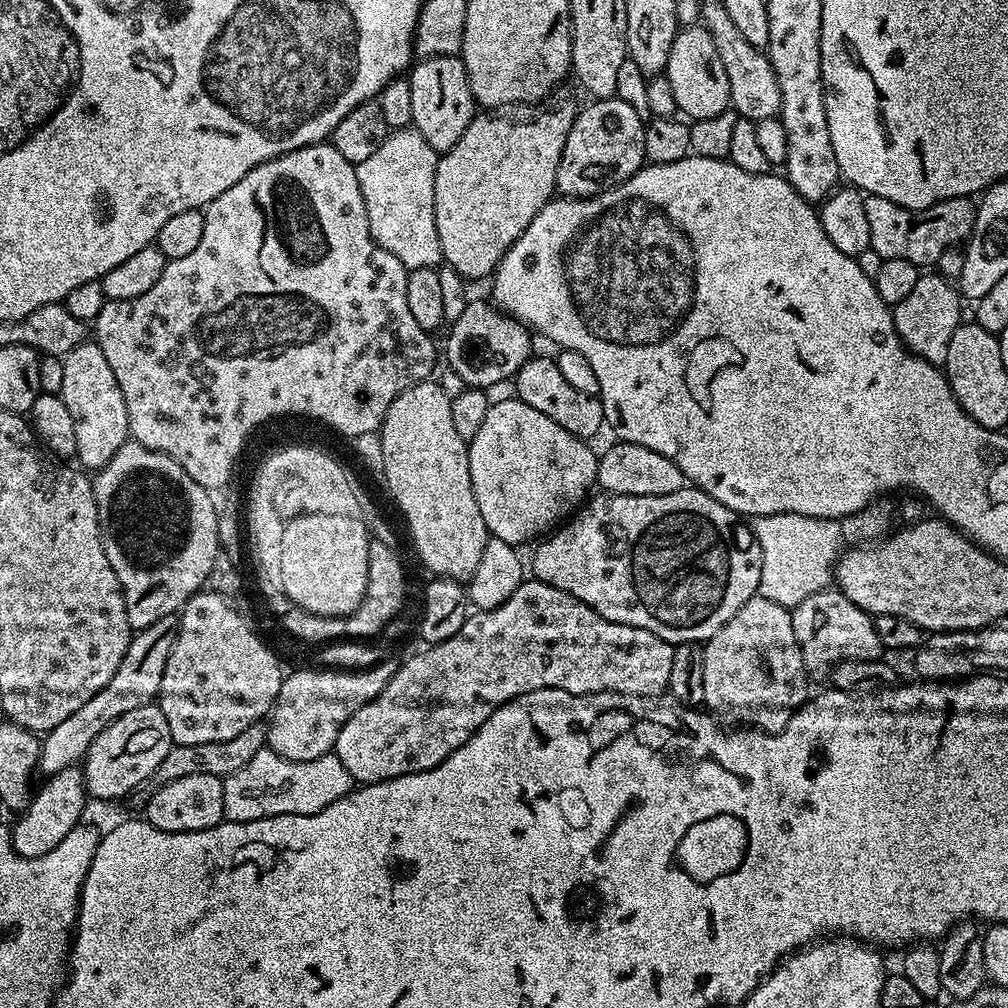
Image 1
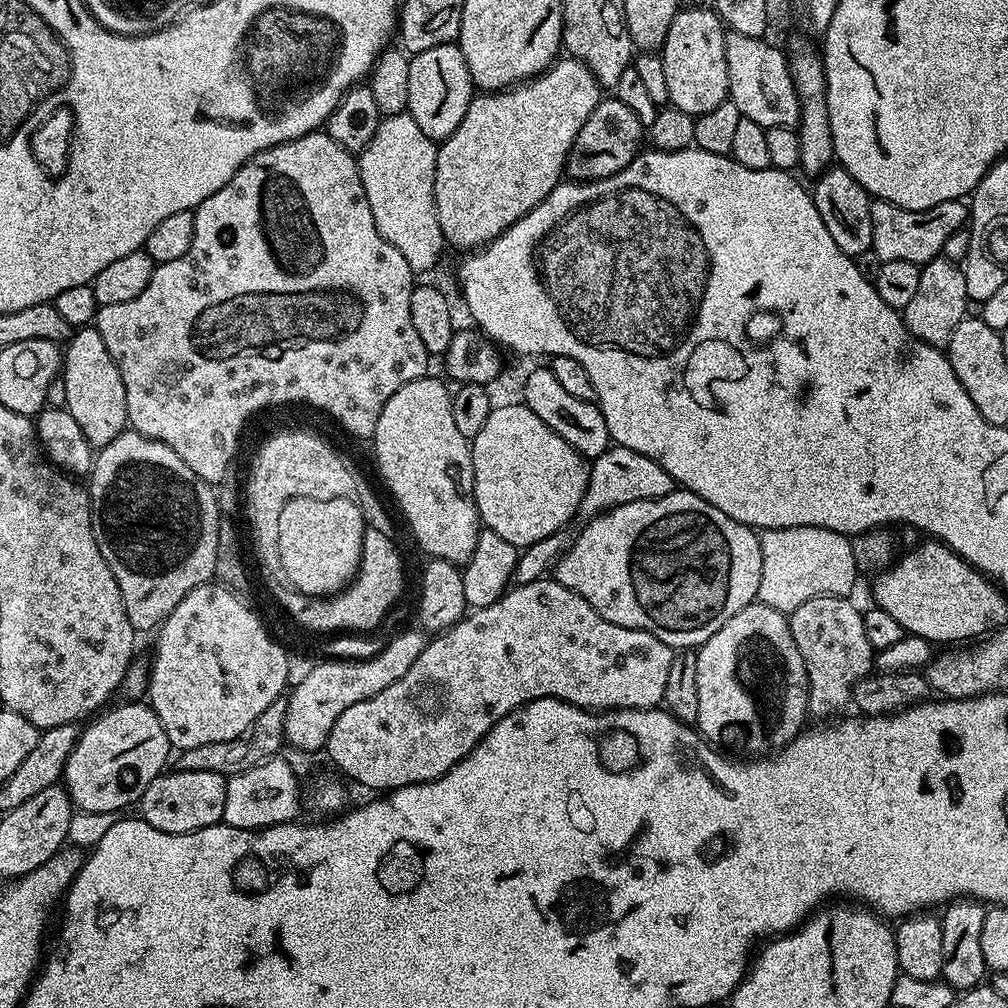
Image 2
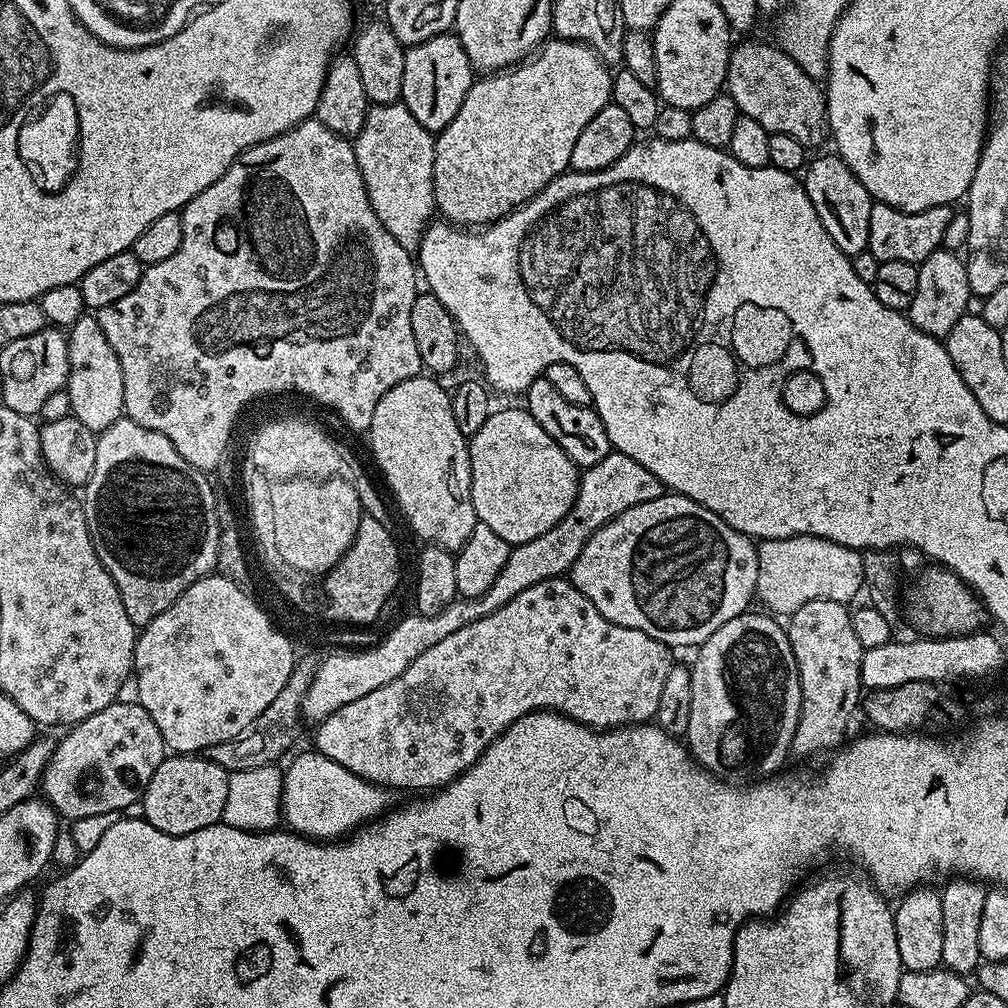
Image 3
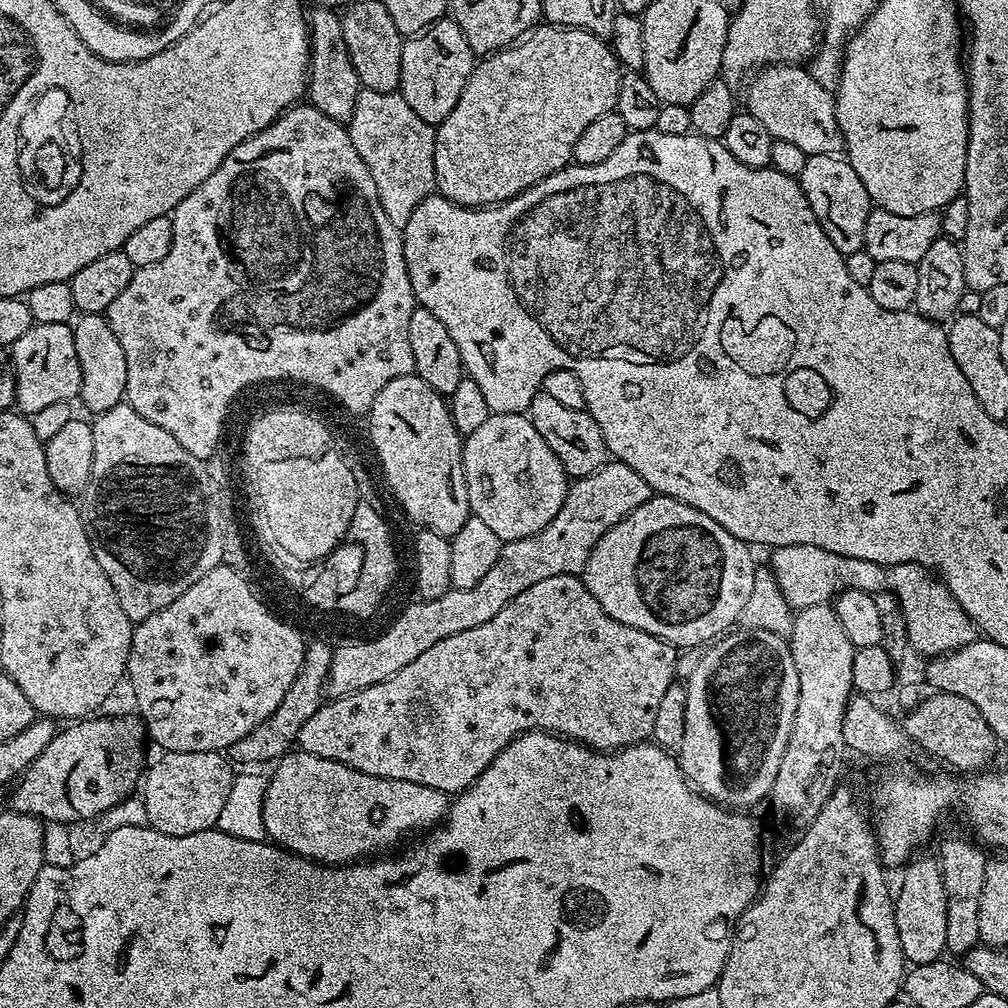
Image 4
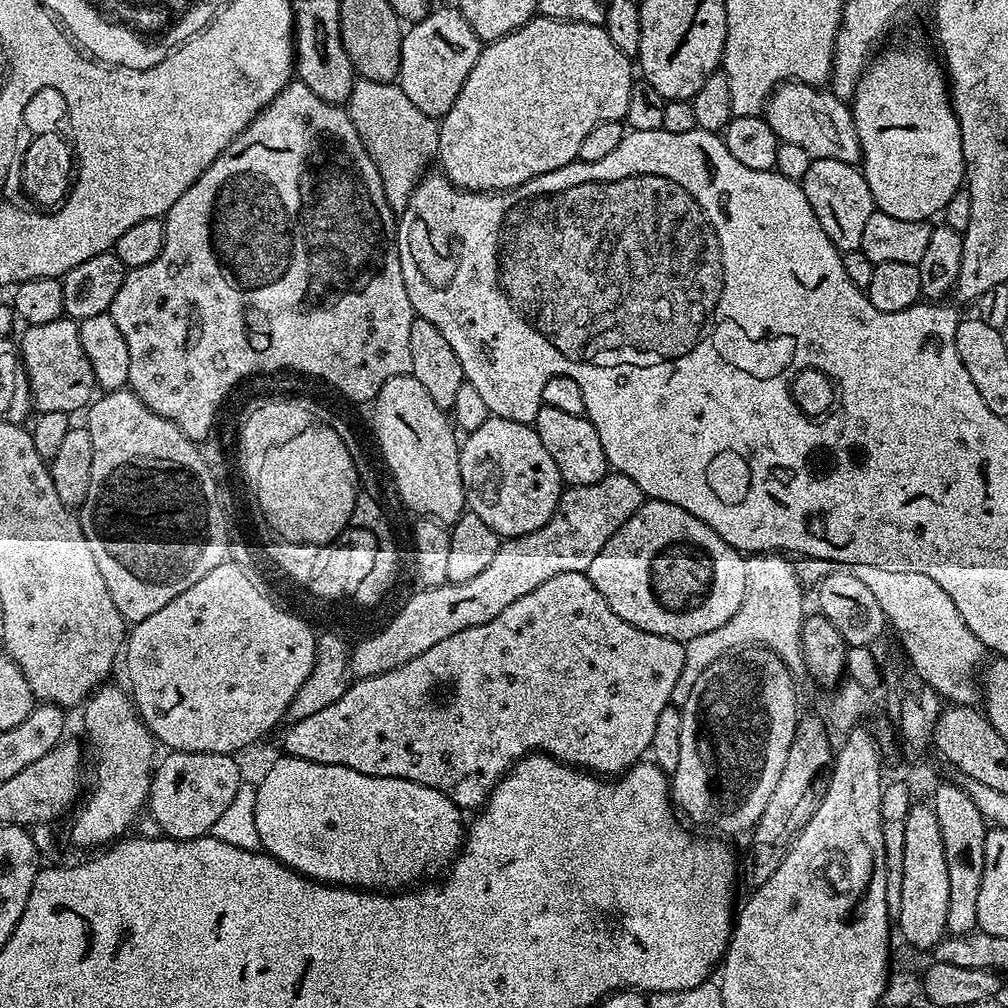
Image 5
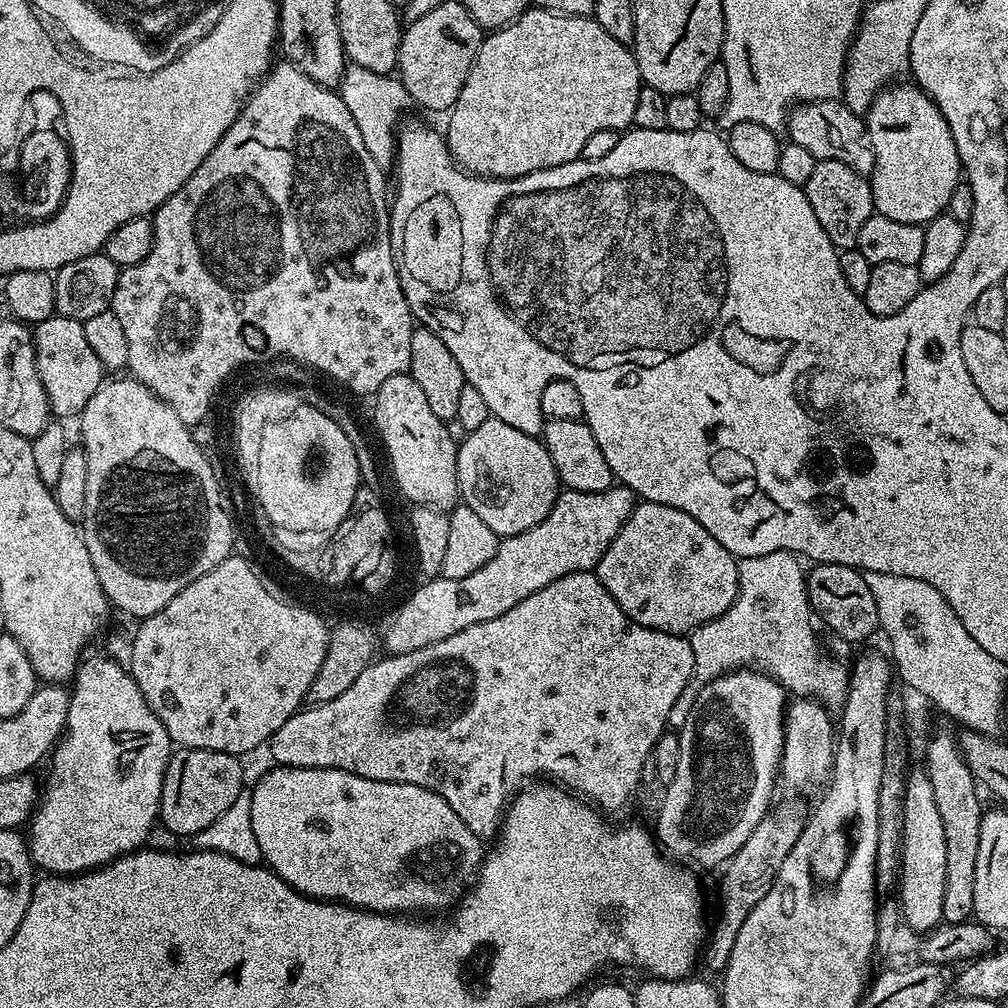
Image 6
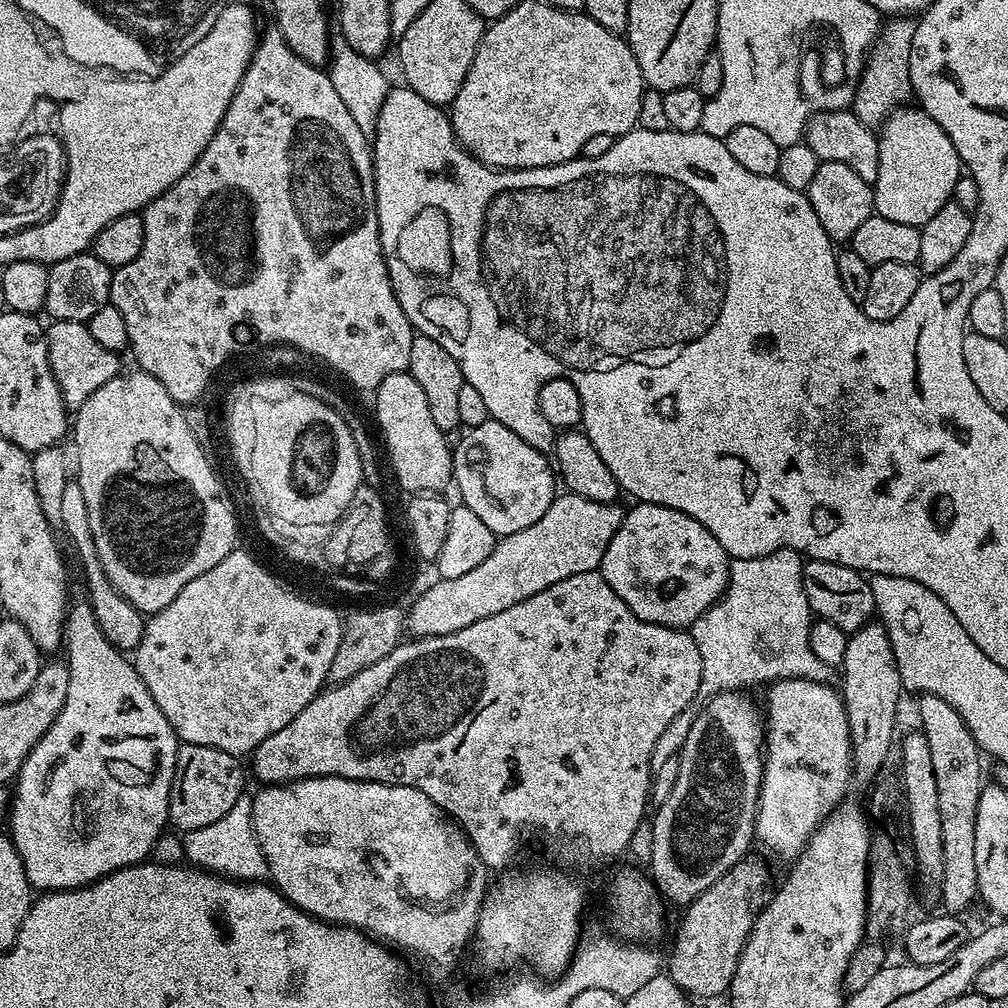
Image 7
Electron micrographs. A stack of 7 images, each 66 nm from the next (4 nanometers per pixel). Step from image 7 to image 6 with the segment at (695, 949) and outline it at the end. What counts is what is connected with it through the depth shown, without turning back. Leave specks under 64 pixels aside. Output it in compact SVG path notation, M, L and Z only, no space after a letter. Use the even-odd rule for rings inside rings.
M773 807L764 815L762 822L742 842L742 850L734 854L723 869L724 877L720 880L720 913L716 916L716 925L711 925L706 936L706 947L702 952L703 963L708 963L716 971L716 974L723 973L724 967L728 965L730 950L734 950L734 938L738 938L738 930L742 930L742 922L746 922L746 914L762 902L766 890L774 882L778 870L782 870L782 862L786 862L786 854L794 850L794 842L804 829L806 812L800 808L779 808Z

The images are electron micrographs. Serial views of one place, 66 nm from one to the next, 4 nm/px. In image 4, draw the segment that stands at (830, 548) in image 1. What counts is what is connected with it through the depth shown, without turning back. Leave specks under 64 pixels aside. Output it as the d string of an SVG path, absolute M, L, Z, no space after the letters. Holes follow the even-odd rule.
M782 546L772 548L770 554L772 577L778 582L786 602L794 610L835 601L841 592L851 588L873 594L888 589L895 594L902 606L910 643L921 657L946 655L947 652L958 651L960 647L978 639L976 625L964 613L962 606L958 606L944 581L920 564L893 564L887 570L883 564L846 558L842 554L830 554L830 550L818 550L818 546Z

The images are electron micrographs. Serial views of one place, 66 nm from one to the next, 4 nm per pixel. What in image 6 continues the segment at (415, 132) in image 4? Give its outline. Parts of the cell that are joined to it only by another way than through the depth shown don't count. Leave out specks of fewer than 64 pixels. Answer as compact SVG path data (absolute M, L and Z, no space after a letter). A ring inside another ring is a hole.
M349 63L344 69L338 91L350 114L354 114L354 122L358 122L358 130L362 134L362 142L366 142L366 150L370 150L370 158L374 158L380 168L391 169L396 158L400 115L404 107L410 104L404 83L395 75L374 74L374 70L365 70L363 66Z

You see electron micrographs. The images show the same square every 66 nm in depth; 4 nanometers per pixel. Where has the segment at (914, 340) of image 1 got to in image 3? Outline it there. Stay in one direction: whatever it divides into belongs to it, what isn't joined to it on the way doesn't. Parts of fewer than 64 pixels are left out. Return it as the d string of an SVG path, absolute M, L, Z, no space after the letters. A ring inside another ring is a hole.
M937 250L918 266L918 290L906 315L913 329L937 338L947 338L950 330L954 330L954 322L958 322L969 311L968 299L972 295L974 289L968 281L967 263L955 252Z

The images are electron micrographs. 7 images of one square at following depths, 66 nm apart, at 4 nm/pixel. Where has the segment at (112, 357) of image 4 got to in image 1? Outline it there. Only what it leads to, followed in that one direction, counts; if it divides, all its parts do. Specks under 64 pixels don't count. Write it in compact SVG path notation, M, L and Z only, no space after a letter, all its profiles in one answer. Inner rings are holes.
M94 342L79 344L63 357L62 390L59 396L66 402L74 417L74 434L77 439L75 459L84 470L104 468L118 450L129 443L128 415L122 390L118 390L118 378L106 362L106 354Z

